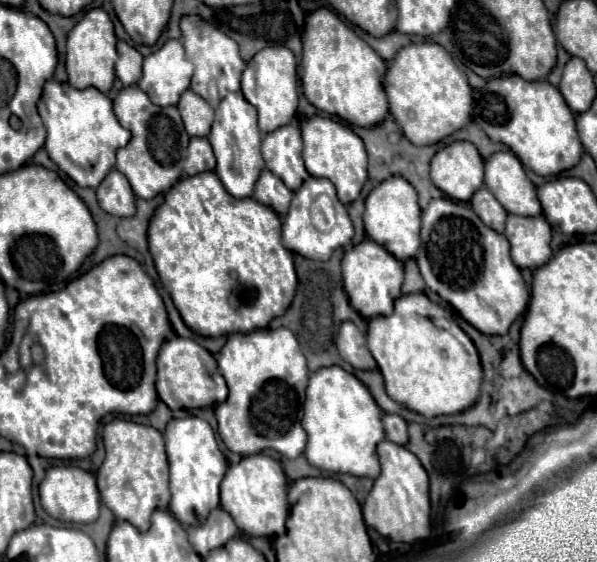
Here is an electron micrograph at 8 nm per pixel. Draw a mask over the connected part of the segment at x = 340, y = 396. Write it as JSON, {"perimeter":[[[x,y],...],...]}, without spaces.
{"perimeter":[[[340,366],[312,372],[306,386],[302,418],[302,426],[308,434],[304,450],[306,460],[320,470],[376,478],[380,474],[376,446],[385,438],[382,415],[368,388],[354,374],[342,370]]]}

